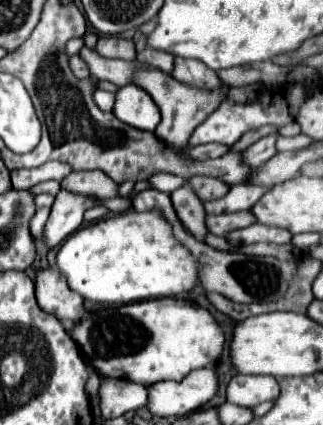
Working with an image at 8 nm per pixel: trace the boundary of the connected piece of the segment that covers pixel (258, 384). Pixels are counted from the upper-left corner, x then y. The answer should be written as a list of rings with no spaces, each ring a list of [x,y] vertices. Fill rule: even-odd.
[[[239,373],[227,385],[227,401],[247,409],[253,409],[265,401],[275,401],[277,397],[279,397],[279,385],[275,377]]]

